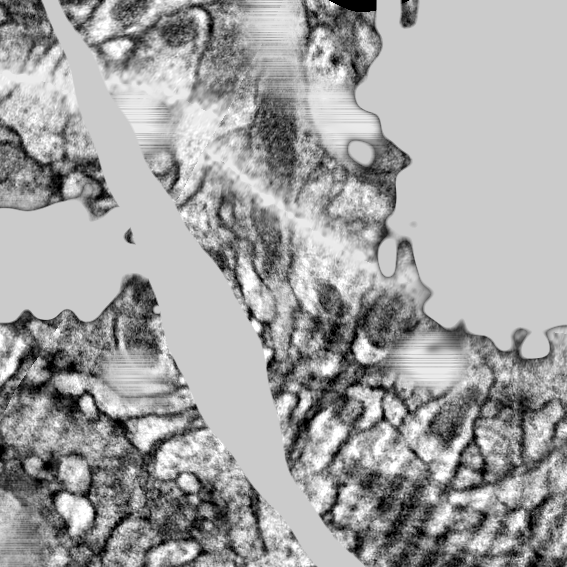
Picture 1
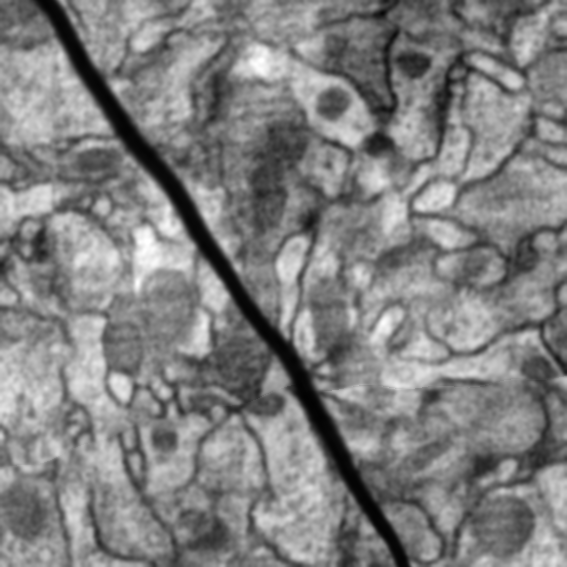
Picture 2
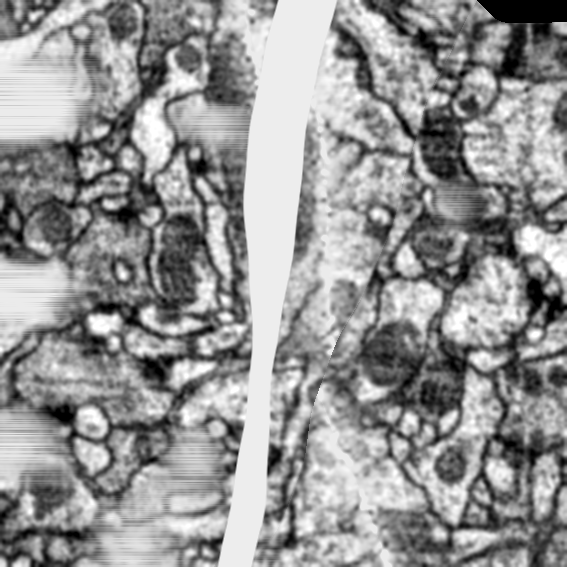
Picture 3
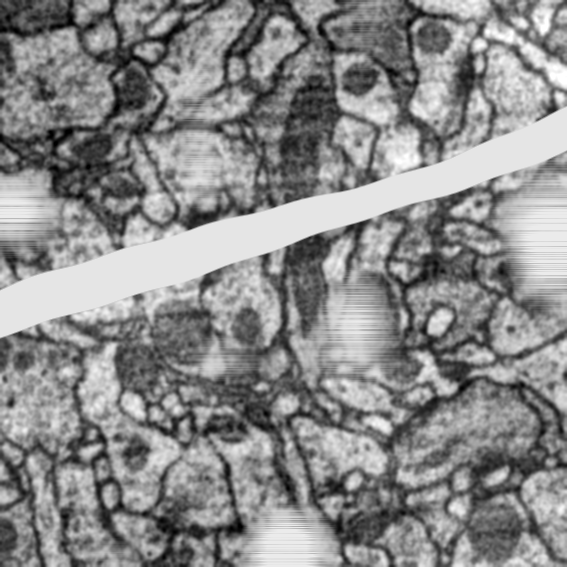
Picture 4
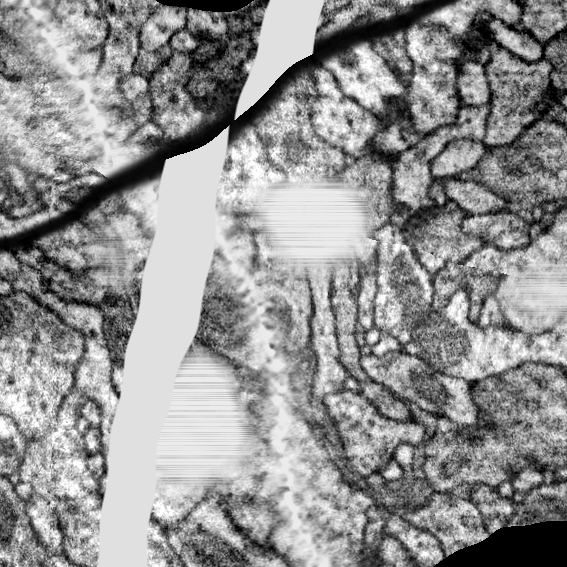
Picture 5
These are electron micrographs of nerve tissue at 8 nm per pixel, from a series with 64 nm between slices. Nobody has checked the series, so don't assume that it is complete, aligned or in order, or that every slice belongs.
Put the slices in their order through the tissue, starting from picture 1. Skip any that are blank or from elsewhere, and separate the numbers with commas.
1, 3, 4, 2, 5

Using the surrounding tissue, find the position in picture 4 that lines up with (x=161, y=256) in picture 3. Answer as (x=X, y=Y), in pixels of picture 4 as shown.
(x=395, y=308)

